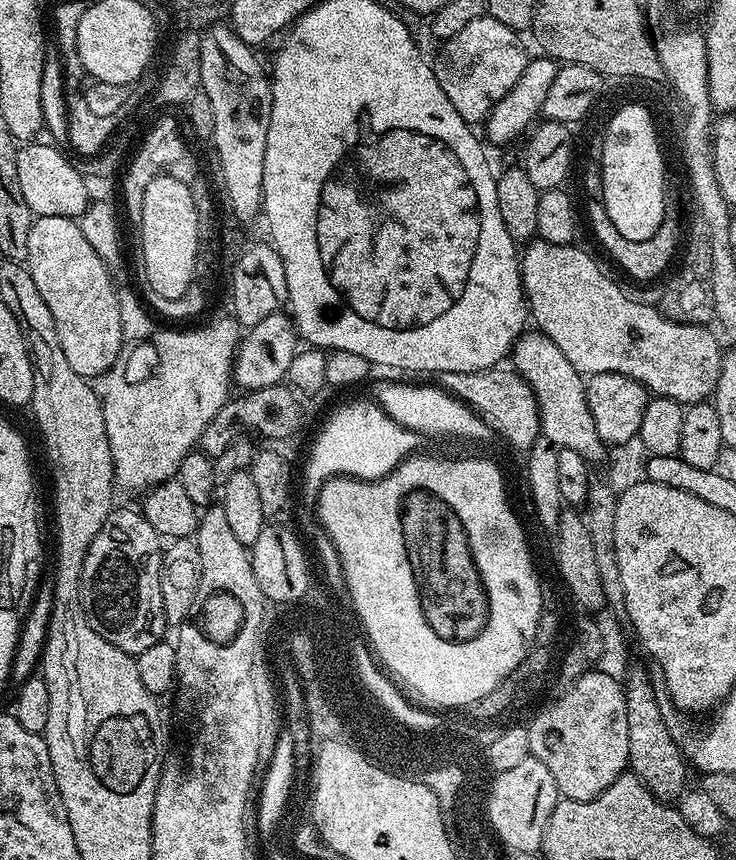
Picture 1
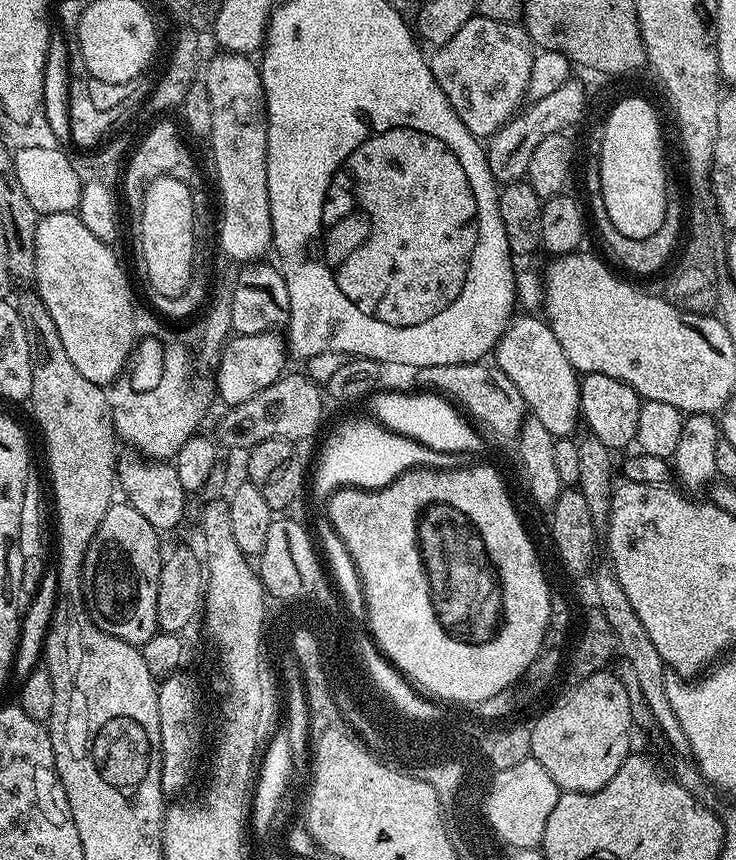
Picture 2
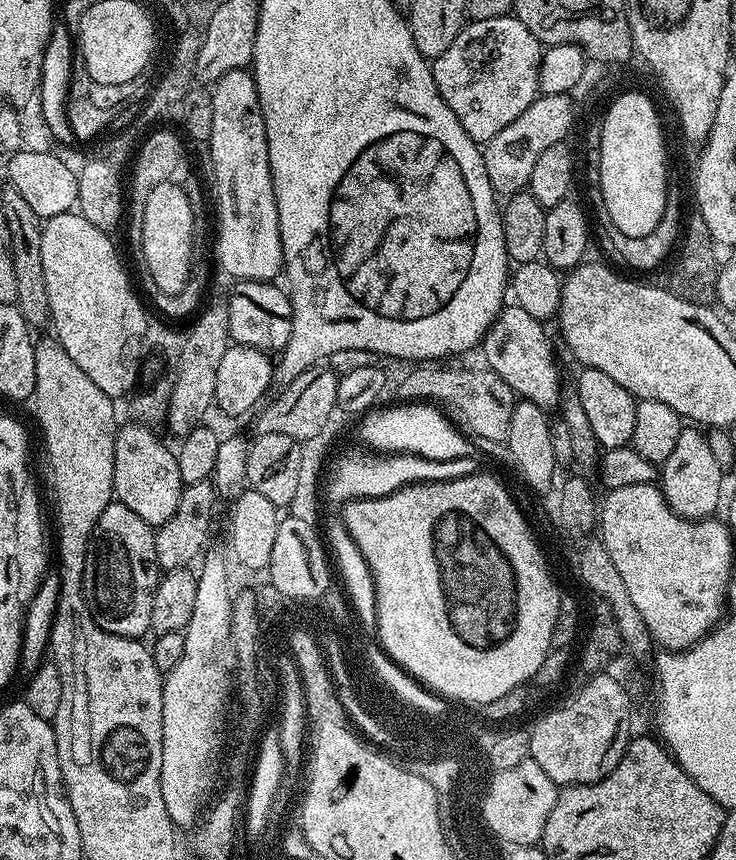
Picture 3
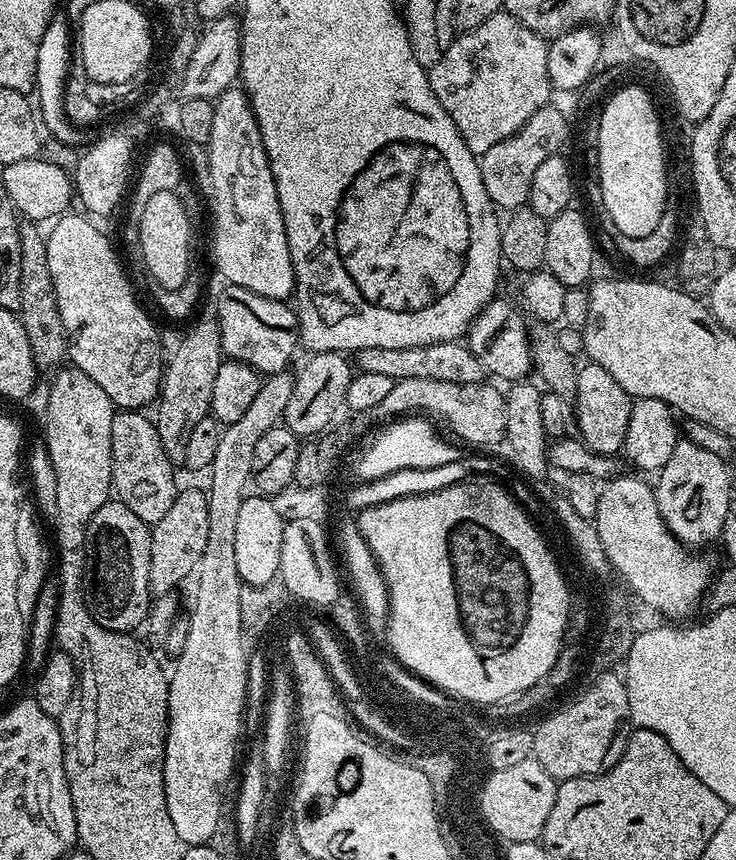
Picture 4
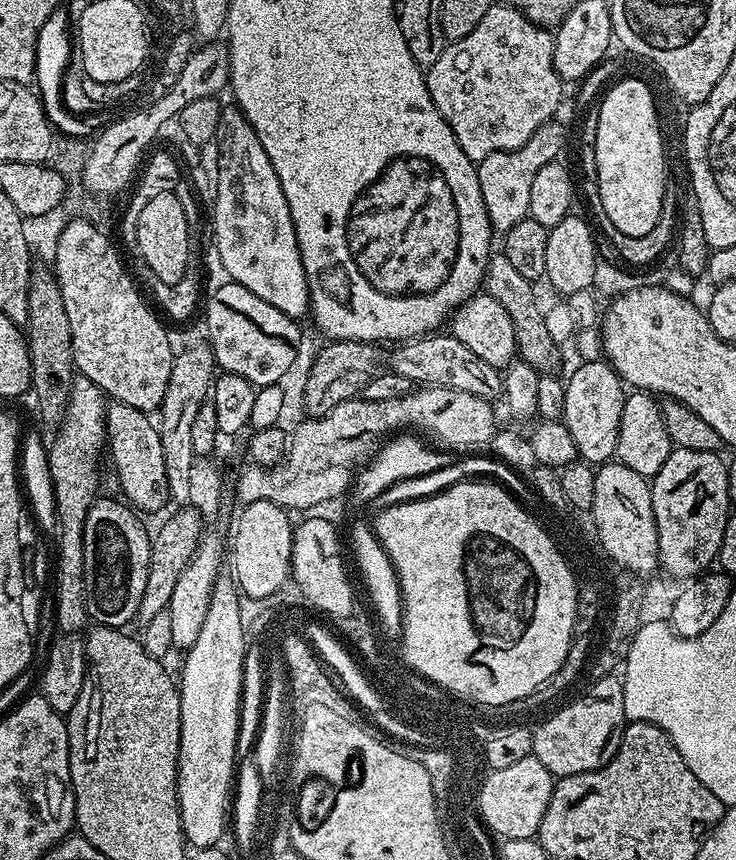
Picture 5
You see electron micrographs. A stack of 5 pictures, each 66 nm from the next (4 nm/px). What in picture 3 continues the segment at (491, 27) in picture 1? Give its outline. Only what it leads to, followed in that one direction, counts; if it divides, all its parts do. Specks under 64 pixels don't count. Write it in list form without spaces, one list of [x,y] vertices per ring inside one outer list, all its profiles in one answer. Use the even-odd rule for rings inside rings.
[[[509,14],[498,18],[486,18],[465,23],[464,29],[450,42],[450,46],[435,60],[431,61],[434,82],[438,86],[438,94],[454,110],[458,122],[462,122],[462,130],[470,134],[470,138],[483,146],[488,143],[498,130],[510,126],[526,106],[535,102],[541,95],[539,64],[542,45],[515,15]]]

